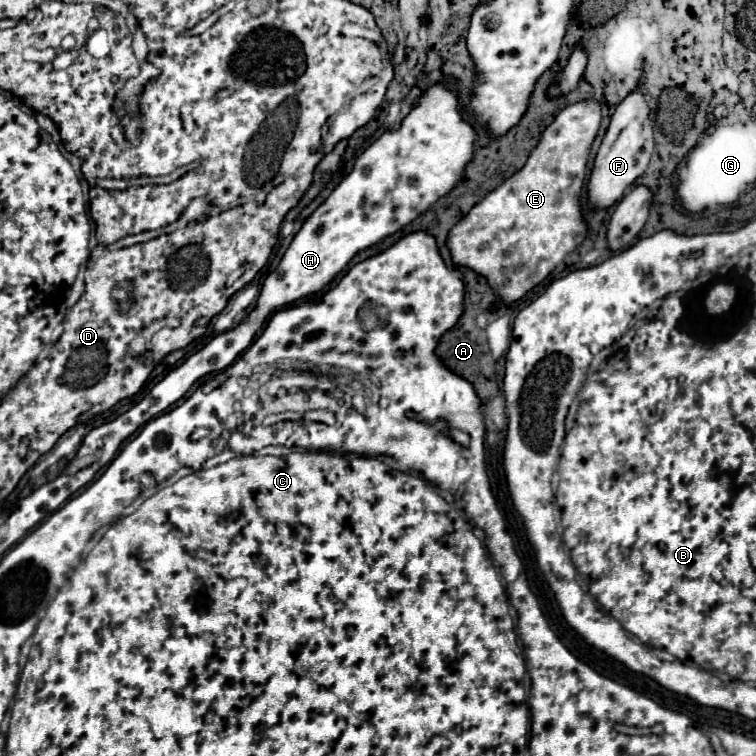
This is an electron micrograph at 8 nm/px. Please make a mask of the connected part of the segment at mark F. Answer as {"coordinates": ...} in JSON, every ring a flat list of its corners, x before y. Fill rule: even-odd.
{"coordinates":[[642,81,640,87,616,107,616,113,612,115,608,131,596,153,594,167,588,179,588,207,590,209,598,211,598,209,612,207,616,201,622,199,626,189,646,171,650,155,654,151,654,137,652,137,648,115,650,115,650,109,644,101,644,81]]}

